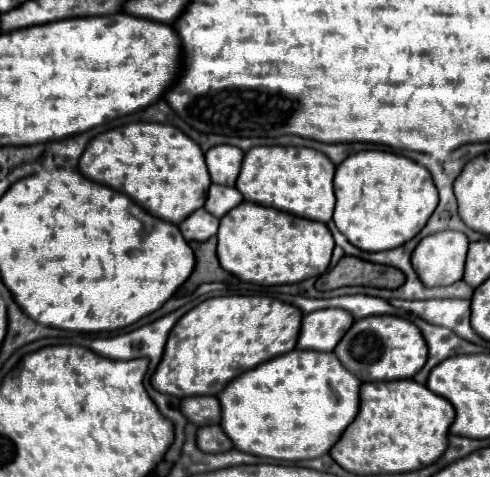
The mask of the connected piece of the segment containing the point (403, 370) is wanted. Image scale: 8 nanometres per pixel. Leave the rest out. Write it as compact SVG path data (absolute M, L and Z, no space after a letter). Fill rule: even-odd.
M366 316L352 324L352 328L342 336L334 354L346 370L350 370L362 382L374 380L404 380L412 378L428 358L428 348L424 344L421 331L404 318L398 316Z

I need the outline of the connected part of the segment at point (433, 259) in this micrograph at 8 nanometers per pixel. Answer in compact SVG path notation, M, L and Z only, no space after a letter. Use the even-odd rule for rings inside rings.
M438 232L422 238L412 252L412 266L426 286L450 286L462 280L468 238L460 232Z

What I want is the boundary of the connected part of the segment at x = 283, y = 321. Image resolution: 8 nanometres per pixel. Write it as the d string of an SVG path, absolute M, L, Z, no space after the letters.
M218 296L208 298L202 304L194 306L190 312L186 312L176 326L172 328L166 350L162 356L162 362L158 364L152 386L162 392L176 398L188 398L188 396L216 396L230 380L240 376L242 372L256 368L262 362L268 362L284 352L294 350L298 332L300 332L300 320L302 312L292 306L284 304L280 300L268 298L268 296Z

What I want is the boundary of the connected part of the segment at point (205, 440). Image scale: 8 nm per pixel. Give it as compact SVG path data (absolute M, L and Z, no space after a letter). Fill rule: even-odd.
M202 426L196 432L196 446L202 452L226 452L232 448L232 442L226 438L220 426Z

